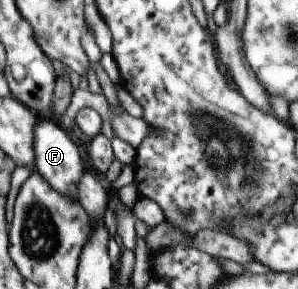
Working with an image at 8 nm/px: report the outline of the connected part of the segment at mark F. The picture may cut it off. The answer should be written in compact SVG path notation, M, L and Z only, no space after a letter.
M37 116L32 135L34 169L48 181L50 187L55 191L69 194L76 199L76 183L83 173L77 148L55 119Z

